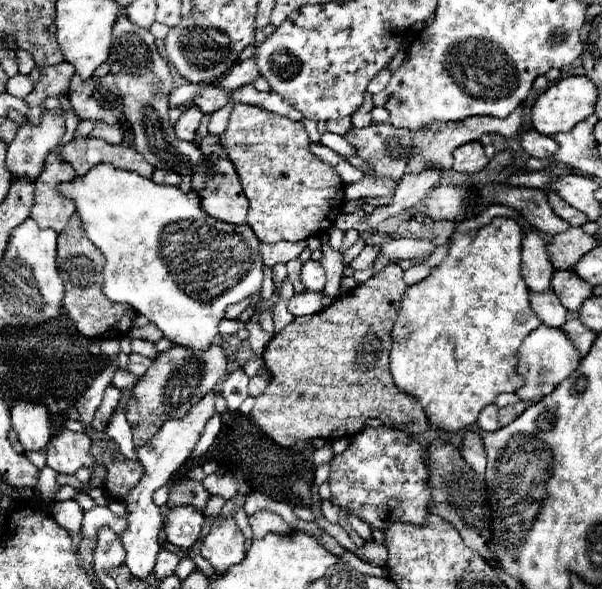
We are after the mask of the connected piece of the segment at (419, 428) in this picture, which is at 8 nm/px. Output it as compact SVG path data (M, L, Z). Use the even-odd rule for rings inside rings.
M397 264L385 266L385 270L371 276L367 282L359 284L349 294L341 296L329 308L313 316L295 318L281 334L273 336L269 342L263 362L271 374L267 390L255 398L251 418L255 424L277 444L289 448L297 440L307 438L343 438L357 434L365 426L367 418L377 418L385 426L403 426L409 434L423 434L427 430L427 418L417 410L417 404L407 394L401 394L389 374L389 352L391 352L391 330L397 318L395 304L401 304L407 284L403 280L403 270Z

